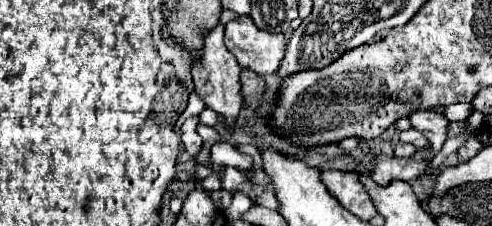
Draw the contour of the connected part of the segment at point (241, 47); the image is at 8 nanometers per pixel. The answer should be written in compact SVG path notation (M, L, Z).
M240 16L238 20L228 22L224 42L242 68L256 70L258 74L276 74L284 60L284 34L258 30L250 16Z

